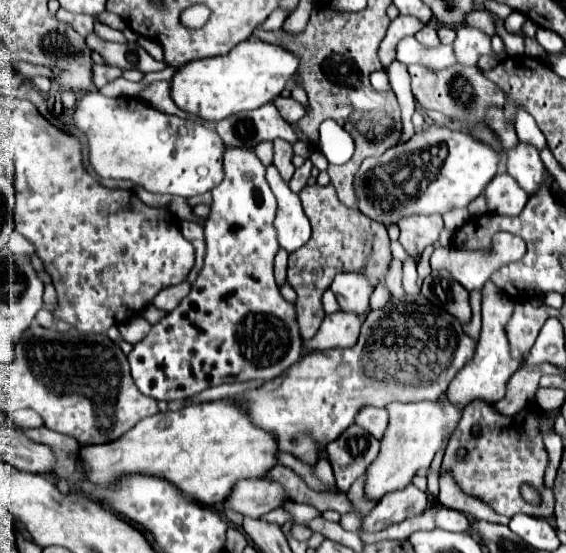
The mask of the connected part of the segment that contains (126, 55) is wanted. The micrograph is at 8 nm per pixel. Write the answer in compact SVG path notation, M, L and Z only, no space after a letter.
M89 33L85 39L87 39L87 45L93 51L97 51L103 57L103 61L107 65L111 65L111 67L119 67L119 69L139 69L143 73L165 69L165 61L155 61L137 43L111 43L111 41L103 41L95 33Z

